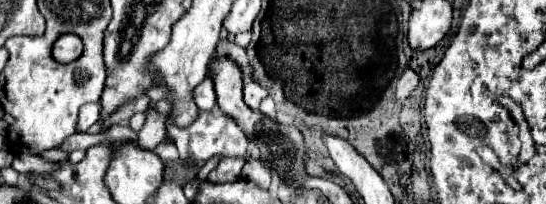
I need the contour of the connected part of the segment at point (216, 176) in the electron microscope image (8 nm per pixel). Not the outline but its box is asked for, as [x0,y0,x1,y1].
[209,159,245,183]

